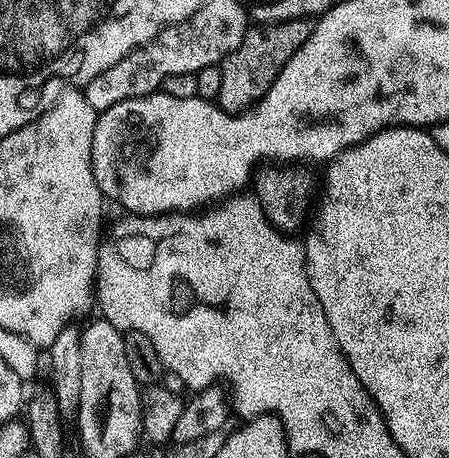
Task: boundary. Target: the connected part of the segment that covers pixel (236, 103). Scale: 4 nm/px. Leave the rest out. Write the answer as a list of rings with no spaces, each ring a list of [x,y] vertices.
[[[309,18],[261,25],[251,25],[246,31],[244,40],[240,40],[238,47],[220,64],[222,81],[220,96],[216,102],[229,114],[242,114],[249,106],[251,109],[260,101],[280,76],[284,64],[288,64],[295,52],[304,44],[304,40],[308,40],[312,29]]]

